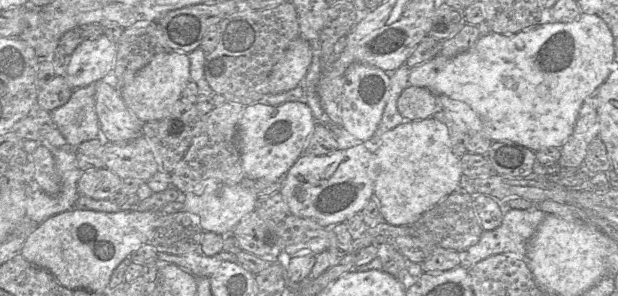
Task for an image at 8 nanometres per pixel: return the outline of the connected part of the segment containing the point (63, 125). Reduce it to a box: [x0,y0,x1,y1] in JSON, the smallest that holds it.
[50,83,101,149]

